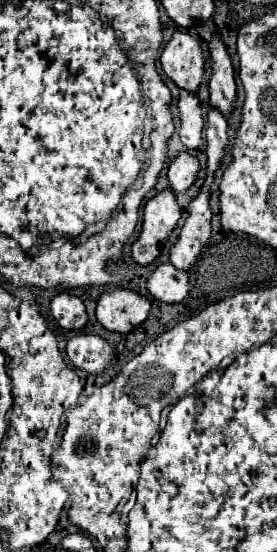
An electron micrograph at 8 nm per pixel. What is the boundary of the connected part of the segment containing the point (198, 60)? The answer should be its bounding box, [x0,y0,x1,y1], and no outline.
[162,30,204,94]

